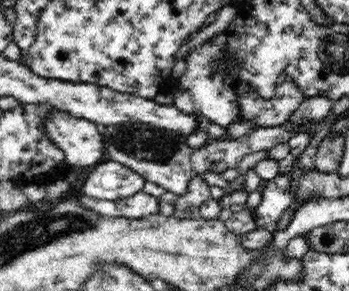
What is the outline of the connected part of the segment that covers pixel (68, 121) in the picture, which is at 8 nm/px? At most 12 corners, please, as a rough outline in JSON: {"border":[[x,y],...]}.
{"border":[[54,111],[45,131],[76,171],[106,161],[97,125]]}

